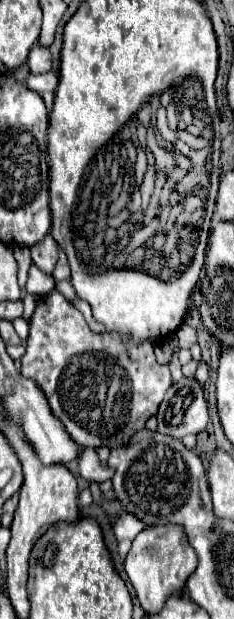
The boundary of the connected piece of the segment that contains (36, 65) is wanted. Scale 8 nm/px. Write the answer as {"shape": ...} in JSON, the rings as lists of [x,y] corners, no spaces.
{"shape":[[[35,44],[29,54],[29,68],[33,72],[47,72],[51,70],[51,52],[41,44]]]}

